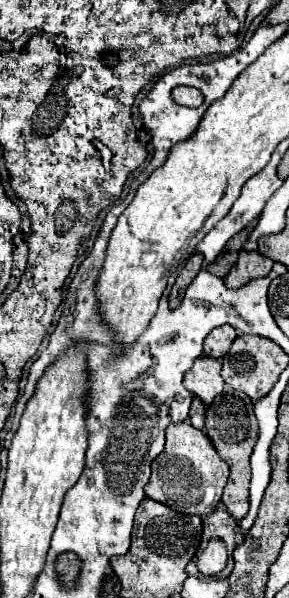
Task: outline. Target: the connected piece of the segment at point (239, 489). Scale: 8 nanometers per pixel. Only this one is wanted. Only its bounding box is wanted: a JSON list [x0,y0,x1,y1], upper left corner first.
[206,392,258,520]

